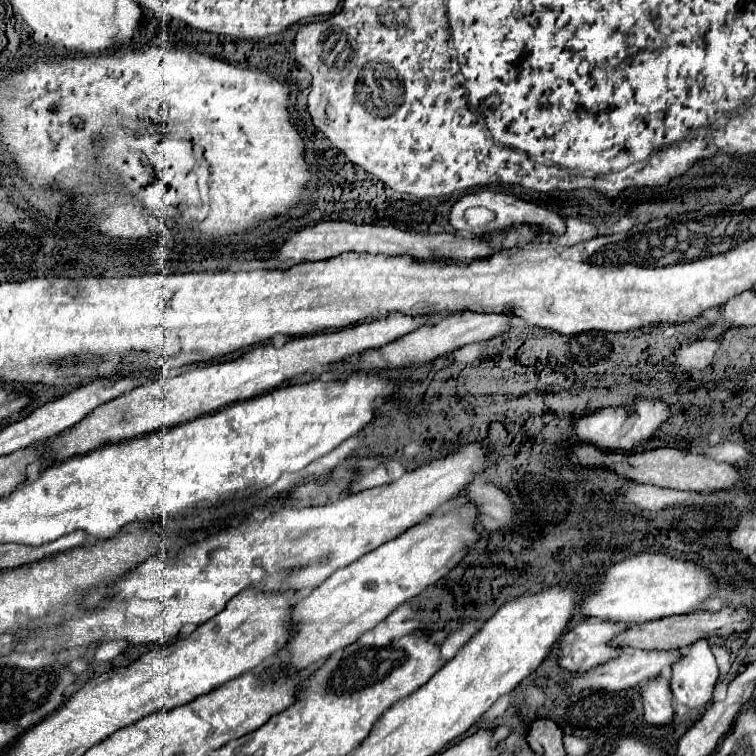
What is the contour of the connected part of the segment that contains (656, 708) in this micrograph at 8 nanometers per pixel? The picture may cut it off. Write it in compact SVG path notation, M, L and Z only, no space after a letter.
M659 676L651 684L645 684L641 688L643 694L643 708L645 708L645 720L651 726L665 726L673 722L673 692L669 688L669 682Z

